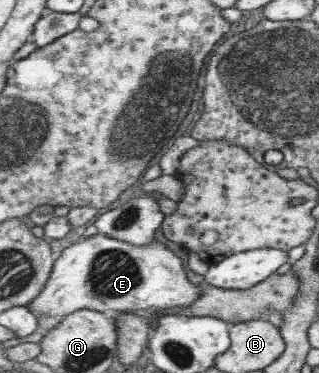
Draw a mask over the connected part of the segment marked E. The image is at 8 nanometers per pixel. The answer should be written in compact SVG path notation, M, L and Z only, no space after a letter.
M101 232L89 238L81 238L62 252L55 263L54 273L43 294L28 307L31 312L43 320L47 314L69 317L70 314L83 309L116 313L118 311L147 310L147 308L189 307L194 306L203 295L204 288L201 284L189 280L183 260L161 242L154 240L150 244L131 244L119 238L111 238L110 234Z

